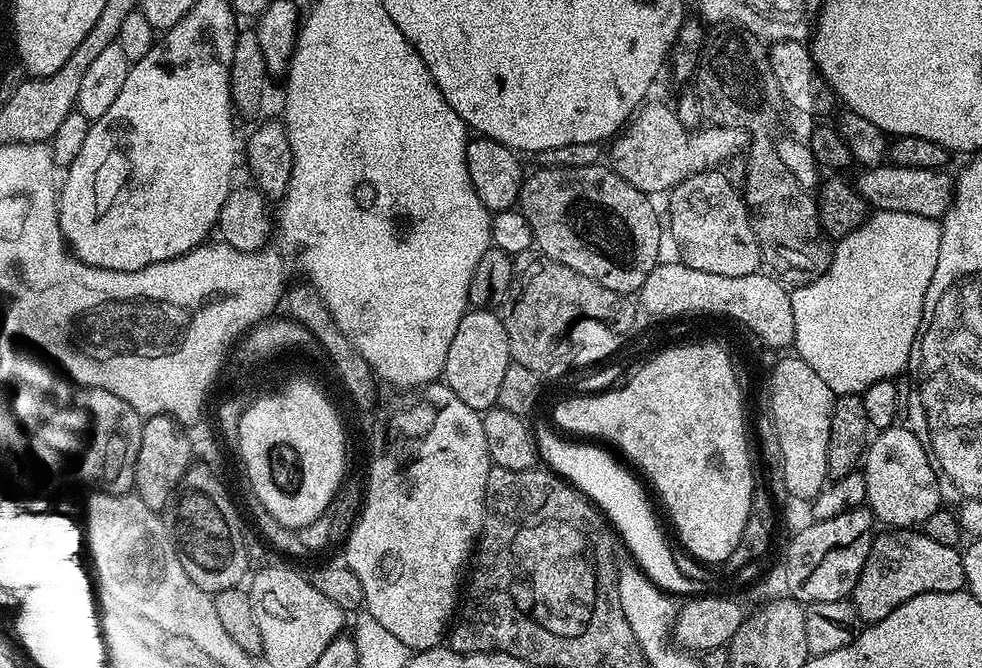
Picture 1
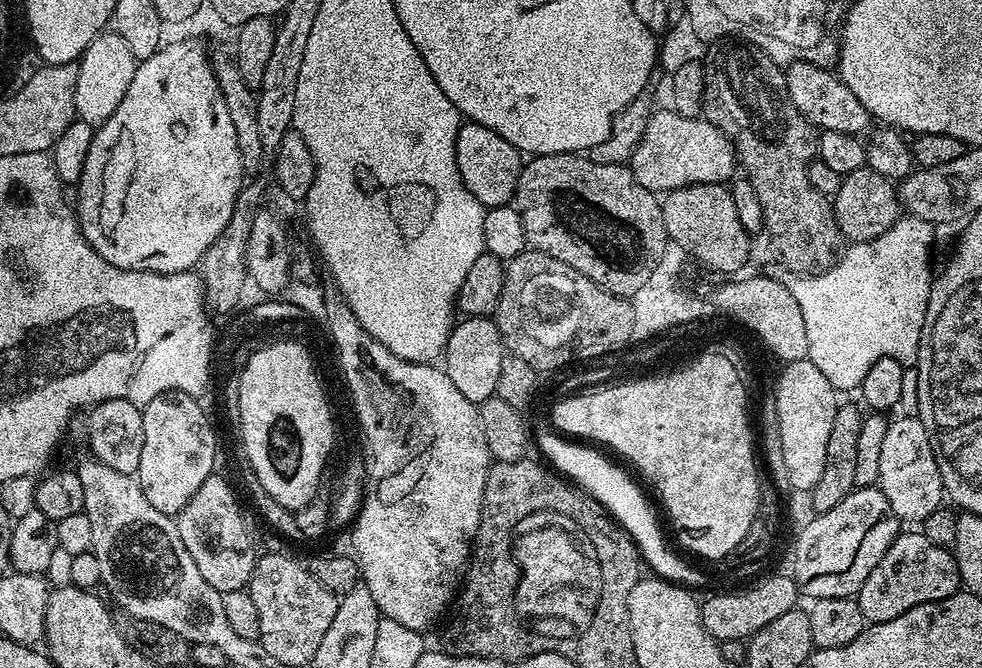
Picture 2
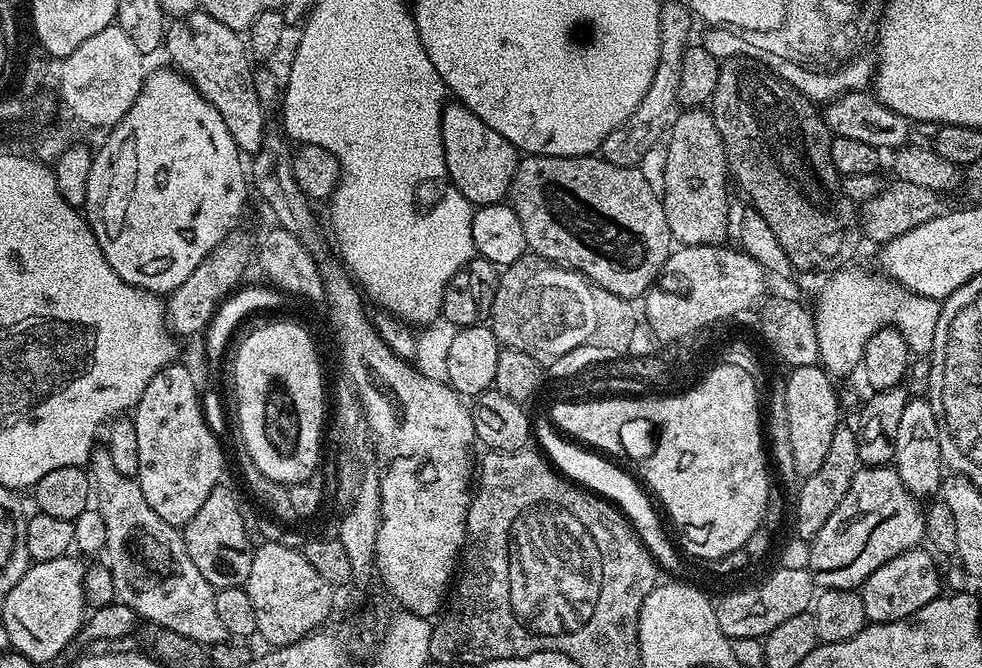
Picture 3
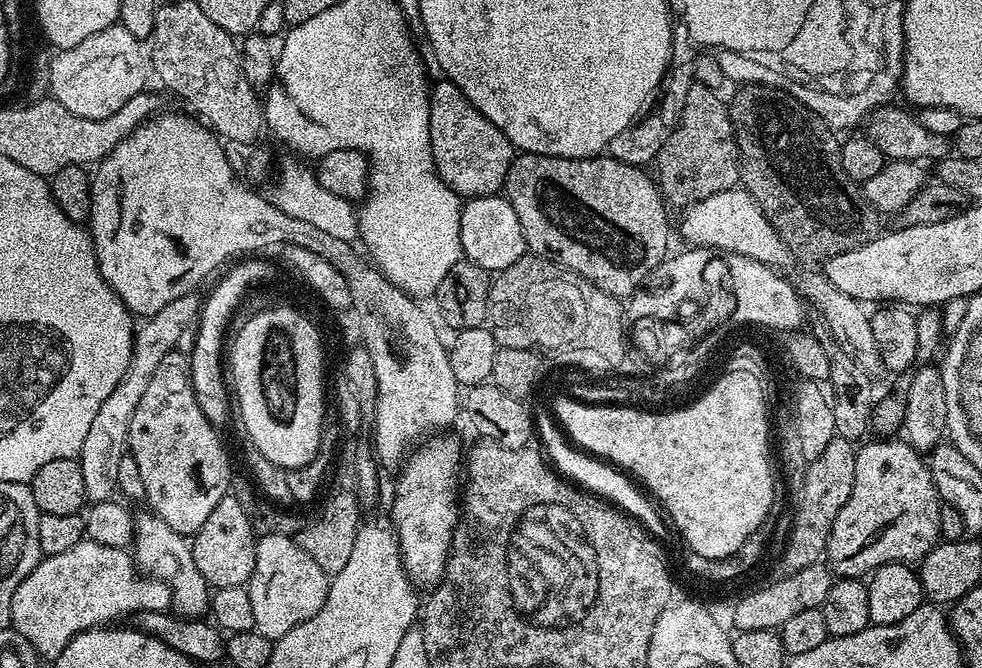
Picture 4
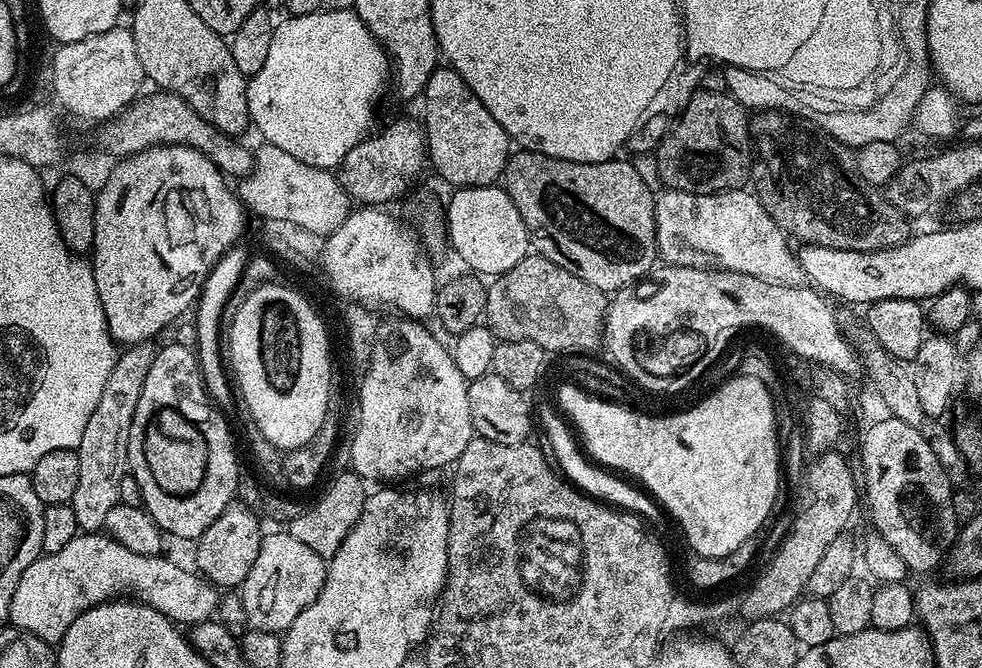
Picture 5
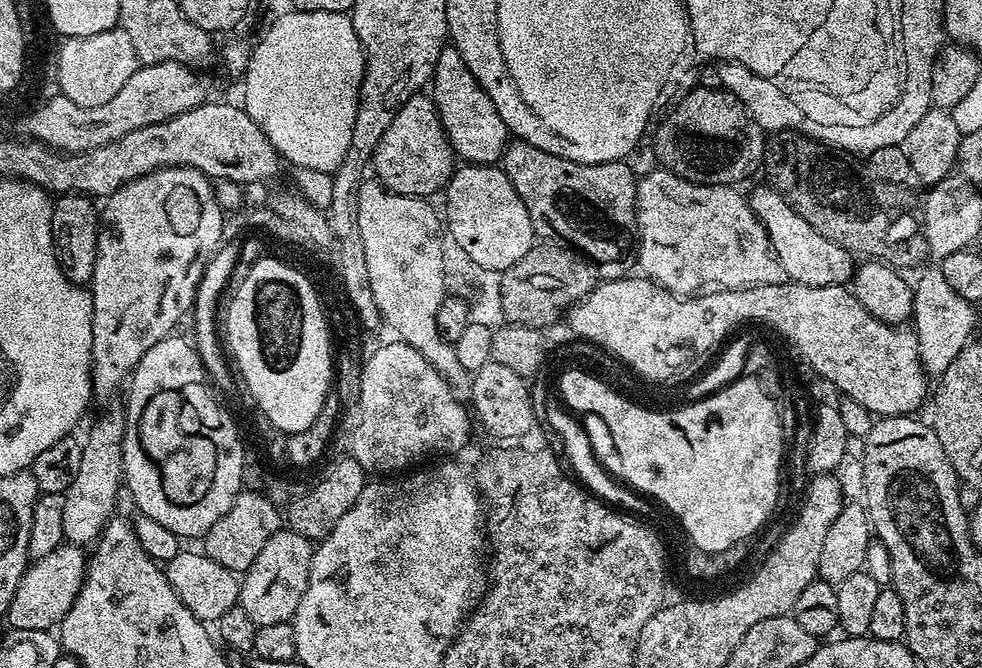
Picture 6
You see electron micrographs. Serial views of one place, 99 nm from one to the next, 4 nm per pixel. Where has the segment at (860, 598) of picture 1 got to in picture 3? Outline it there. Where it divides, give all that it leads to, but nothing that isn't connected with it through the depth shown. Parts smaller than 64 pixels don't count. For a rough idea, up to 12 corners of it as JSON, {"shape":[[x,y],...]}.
{"shape":[[911,548],[859,589],[866,618],[898,622],[942,592],[937,557]]}

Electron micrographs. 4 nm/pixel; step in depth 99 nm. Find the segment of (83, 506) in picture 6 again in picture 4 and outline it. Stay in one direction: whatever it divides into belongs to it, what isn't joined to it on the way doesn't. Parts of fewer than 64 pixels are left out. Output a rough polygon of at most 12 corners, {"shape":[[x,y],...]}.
{"shape":[[195,293],[147,317],[130,366],[78,457],[86,498],[115,495],[130,418],[202,307]]}

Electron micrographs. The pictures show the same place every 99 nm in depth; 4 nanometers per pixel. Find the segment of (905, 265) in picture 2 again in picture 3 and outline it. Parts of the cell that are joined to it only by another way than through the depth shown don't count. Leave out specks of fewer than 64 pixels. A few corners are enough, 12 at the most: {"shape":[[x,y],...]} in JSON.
{"shape":[[837,271],[816,300],[819,363],[836,378],[897,328],[934,346],[941,301],[883,274]]}

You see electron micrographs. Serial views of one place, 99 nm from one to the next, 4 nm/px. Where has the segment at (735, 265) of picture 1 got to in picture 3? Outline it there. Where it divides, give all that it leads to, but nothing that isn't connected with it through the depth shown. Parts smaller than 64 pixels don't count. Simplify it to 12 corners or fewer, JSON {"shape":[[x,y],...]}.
{"shape":[[716,135],[678,137],[662,199],[673,241],[729,239]]}

